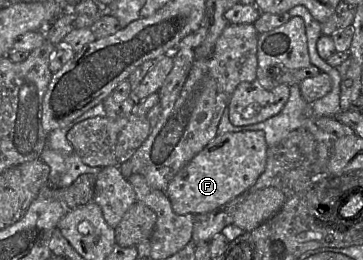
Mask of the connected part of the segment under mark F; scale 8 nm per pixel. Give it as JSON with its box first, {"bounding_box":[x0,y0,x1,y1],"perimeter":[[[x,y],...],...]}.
{"bounding_box":[165,131,267,215],"perimeter":[[[263,131],[217,135],[169,182],[165,193],[173,211],[178,215],[204,214],[246,193],[265,170],[267,150]]]}

